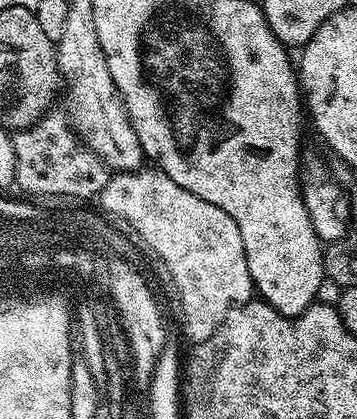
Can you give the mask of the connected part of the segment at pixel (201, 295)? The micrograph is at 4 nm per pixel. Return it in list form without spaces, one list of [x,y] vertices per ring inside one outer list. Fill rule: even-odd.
[[[145,170],[112,174],[100,189],[97,203],[103,206],[101,211],[104,216],[128,223],[143,238],[144,245],[167,266],[167,271],[175,282],[175,291],[179,294],[179,307],[183,310],[183,331],[191,345],[198,345],[213,337],[215,330],[223,324],[234,307],[252,302],[253,284],[245,257],[245,245],[241,241],[241,229],[237,229],[237,221],[233,221],[233,217],[229,217],[225,209],[217,209],[217,205],[209,205],[209,201],[201,201],[201,197],[189,193],[189,189],[181,189],[177,181],[170,179],[161,170]],[[142,195],[143,215],[147,220],[139,219],[139,198]]]

